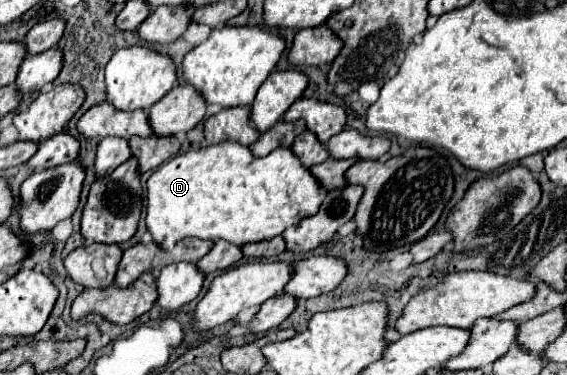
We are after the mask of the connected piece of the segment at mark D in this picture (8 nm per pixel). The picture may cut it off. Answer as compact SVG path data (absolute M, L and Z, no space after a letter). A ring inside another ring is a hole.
M225 140L207 148L177 154L159 166L159 170L147 180L147 228L153 234L153 240L165 250L171 250L173 244L187 236L197 236L203 240L223 238L243 246L283 234L285 228L297 224L303 216L317 214L325 196L327 190L321 188L317 178L301 164L291 148L281 146L271 154L257 158L249 146L235 140Z

